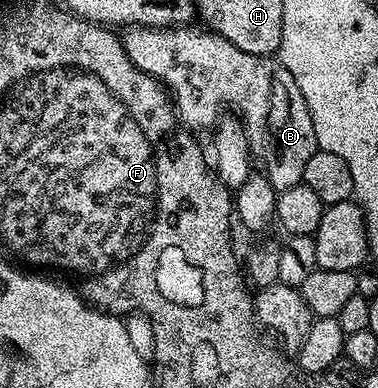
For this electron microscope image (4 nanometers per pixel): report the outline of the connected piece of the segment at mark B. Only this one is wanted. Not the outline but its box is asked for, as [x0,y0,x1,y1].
[123,26,318,194]

